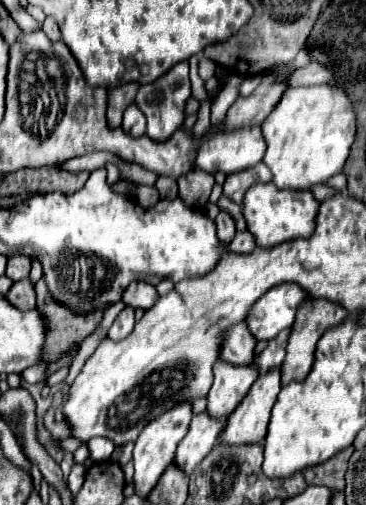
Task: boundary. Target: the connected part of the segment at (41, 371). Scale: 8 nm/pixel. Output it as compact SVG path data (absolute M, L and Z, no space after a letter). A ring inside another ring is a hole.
M37 363L33 367L29 367L27 371L23 371L23 377L27 383L47 383L47 365Z

